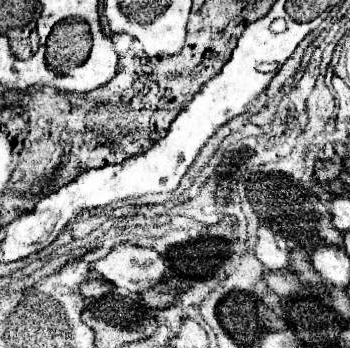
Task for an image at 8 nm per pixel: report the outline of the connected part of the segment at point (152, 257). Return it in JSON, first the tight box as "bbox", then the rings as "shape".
{"bbox":[91,242,167,294],"shape":[[[129,242],[113,246],[105,258],[91,264],[91,272],[99,274],[115,288],[129,290],[131,294],[139,294],[159,284],[165,270],[167,268],[161,254]]]}

